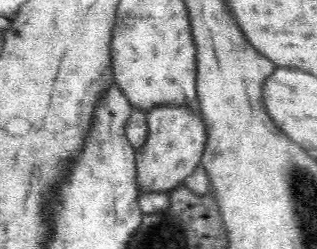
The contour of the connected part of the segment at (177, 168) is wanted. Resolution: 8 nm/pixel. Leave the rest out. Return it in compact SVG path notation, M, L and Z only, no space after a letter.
M160 105L147 110L148 138L136 149L136 178L139 191L168 192L176 189L201 164L206 146L206 128L198 107Z

